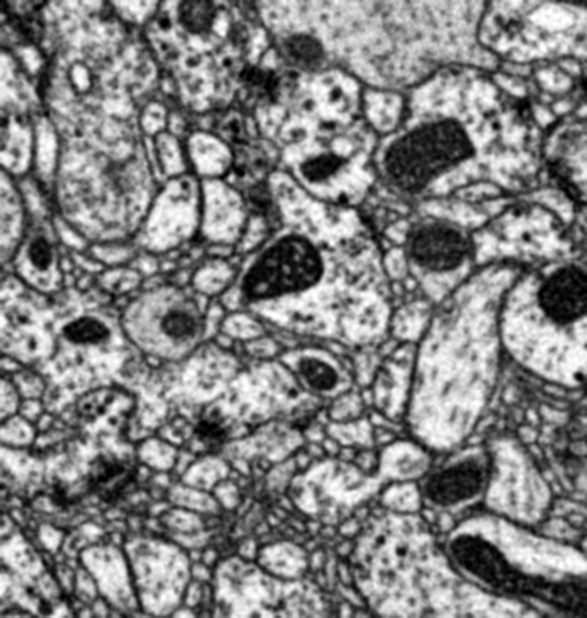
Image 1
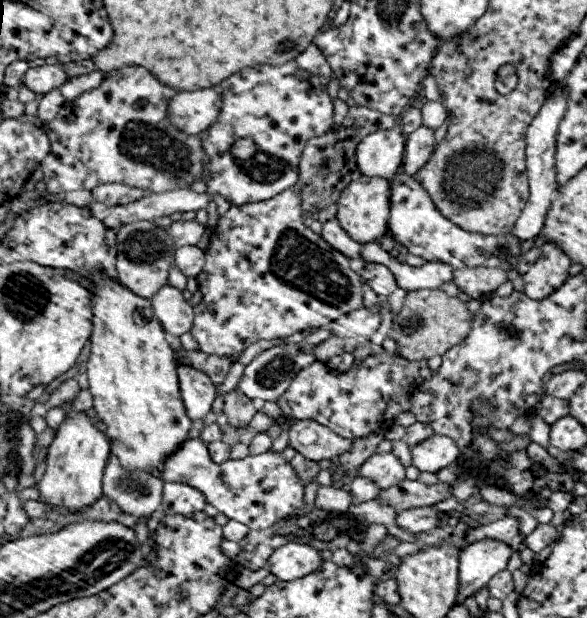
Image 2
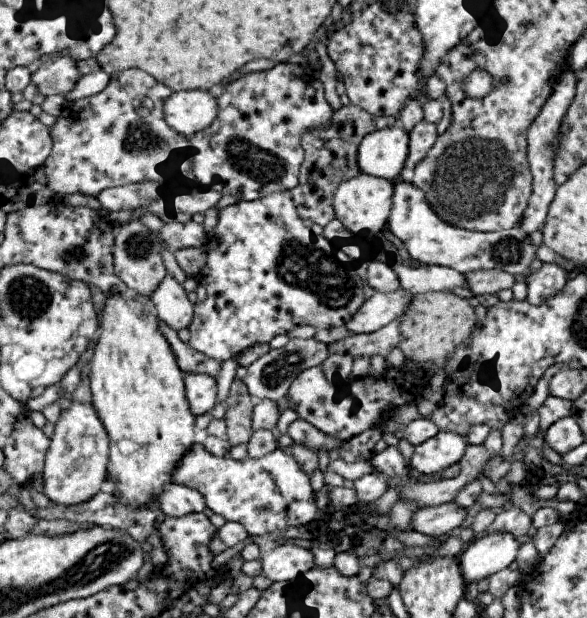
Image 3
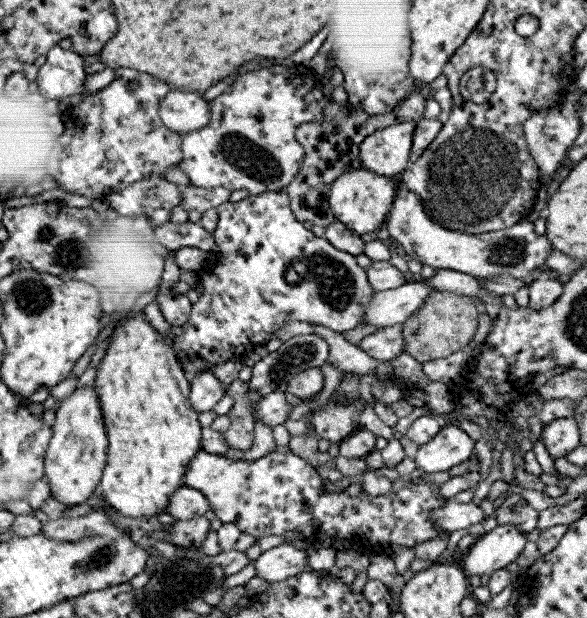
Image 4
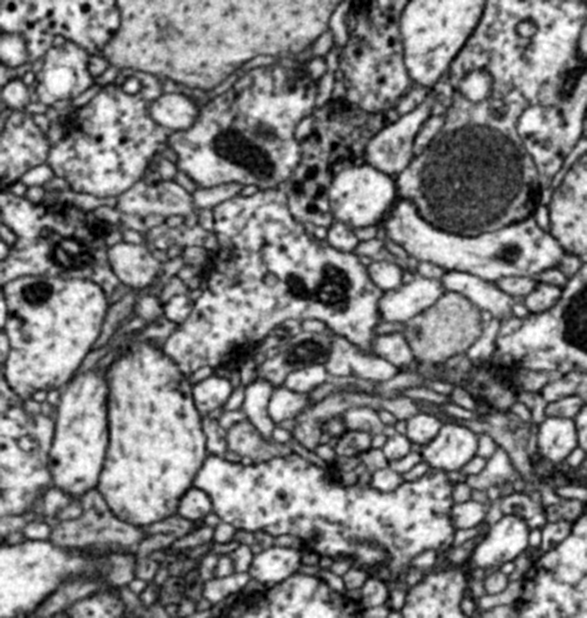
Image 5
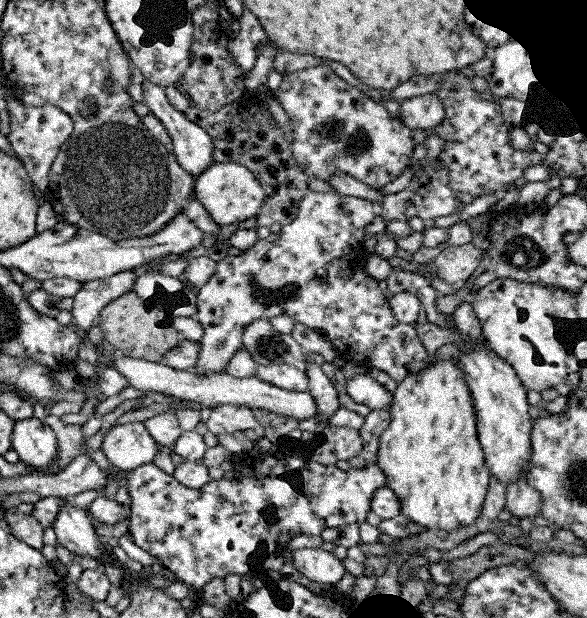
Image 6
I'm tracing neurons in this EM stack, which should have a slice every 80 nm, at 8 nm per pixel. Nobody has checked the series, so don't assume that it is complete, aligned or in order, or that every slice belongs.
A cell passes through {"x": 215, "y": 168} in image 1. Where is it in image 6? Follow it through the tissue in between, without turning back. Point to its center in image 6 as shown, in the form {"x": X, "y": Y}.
{"x": 194, "y": 148}

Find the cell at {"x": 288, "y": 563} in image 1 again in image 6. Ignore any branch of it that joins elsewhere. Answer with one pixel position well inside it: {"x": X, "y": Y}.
{"x": 316, "y": 564}

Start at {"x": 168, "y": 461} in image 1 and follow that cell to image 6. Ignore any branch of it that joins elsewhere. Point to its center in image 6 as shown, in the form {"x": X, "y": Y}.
{"x": 128, "y": 447}

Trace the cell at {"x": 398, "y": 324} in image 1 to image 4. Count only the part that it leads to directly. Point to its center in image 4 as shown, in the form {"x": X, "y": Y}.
{"x": 175, "y": 307}

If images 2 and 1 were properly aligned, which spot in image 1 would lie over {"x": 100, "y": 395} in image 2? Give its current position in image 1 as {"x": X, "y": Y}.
{"x": 486, "y": 395}

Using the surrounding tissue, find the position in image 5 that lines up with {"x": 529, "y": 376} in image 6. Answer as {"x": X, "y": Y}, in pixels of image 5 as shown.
{"x": 57, "y": 376}

